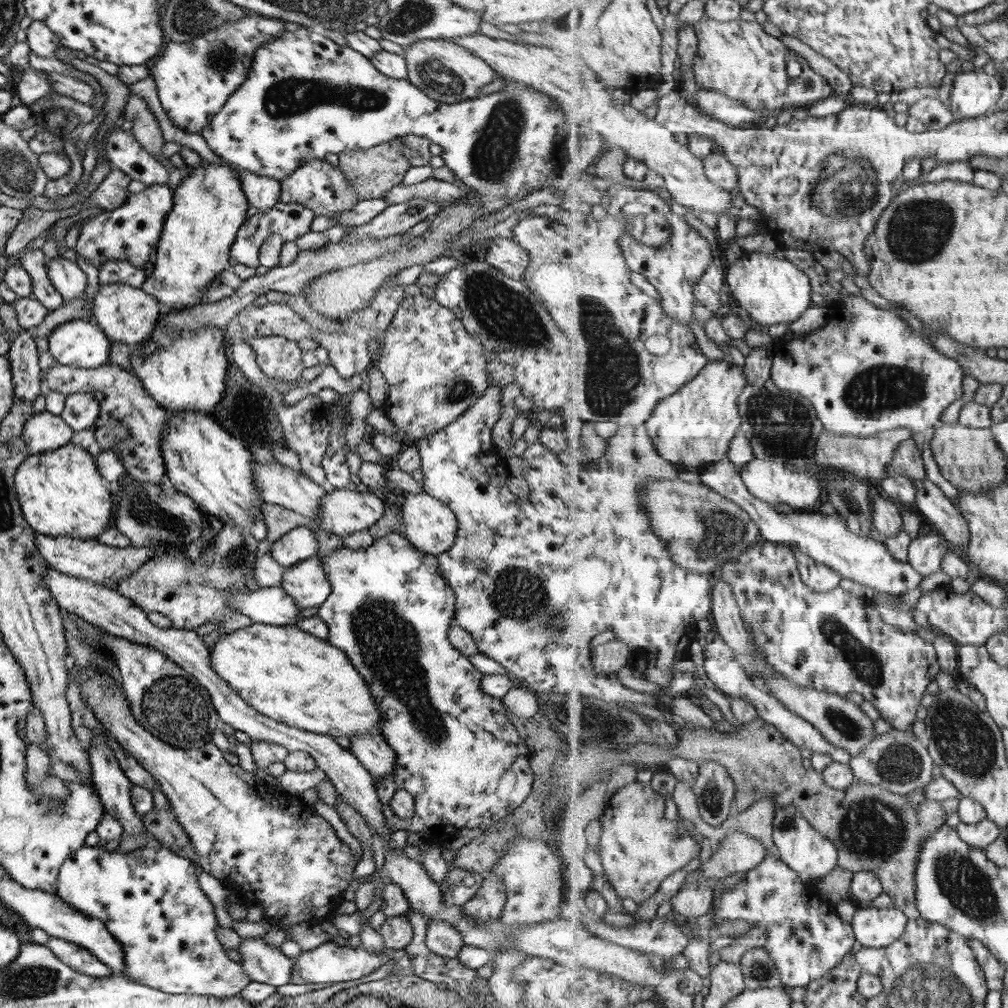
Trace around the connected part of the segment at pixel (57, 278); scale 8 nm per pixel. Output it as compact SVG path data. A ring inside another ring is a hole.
M58 255L46 261L46 271L63 302L73 302L73 299L81 298L86 286L85 273L74 262Z

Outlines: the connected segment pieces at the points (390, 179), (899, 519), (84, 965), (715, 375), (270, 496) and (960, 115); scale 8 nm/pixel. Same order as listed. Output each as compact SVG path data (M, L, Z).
M397 136L365 150L345 150L338 154L337 168L354 188L354 193L360 200L381 199L392 186L401 183L405 171L410 167L409 162L401 154L401 148L403 148L402 137Z
M876 496L872 502L874 504L874 526L878 537L882 539L893 538L903 528L903 516L901 516L901 512L899 512L902 505L889 498L885 499L879 496Z
M49 936L45 946L64 962L69 968L93 978L109 976L113 972L102 962L99 962L88 950L62 938Z
M728 356L717 362L708 362L691 383L661 400L645 424L657 453L675 466L680 464L698 473L707 465L727 457L737 428L743 421L739 397L748 386L744 368L735 366Z
M253 461L252 479L256 494L260 496L262 502L277 504L277 506L307 516L309 519L316 519L320 515L320 512L318 512L319 499L326 491L318 484L311 482L302 473L274 461L267 461L264 464Z
M981 70L957 71L950 95L953 116L961 121L990 114L1001 94L1003 80L1000 76L985 74Z

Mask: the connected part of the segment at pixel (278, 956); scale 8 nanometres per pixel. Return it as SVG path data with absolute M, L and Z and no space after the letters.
M262 936L243 939L237 951L242 969L251 982L271 986L289 983L291 958L285 957L278 946L265 944Z

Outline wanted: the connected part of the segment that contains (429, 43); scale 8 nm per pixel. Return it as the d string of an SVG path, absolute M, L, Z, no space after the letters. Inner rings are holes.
M423 39L408 44L406 48L406 79L436 102L457 104L471 100L497 75L481 58L447 39Z

